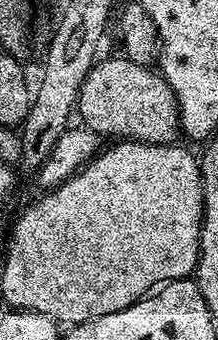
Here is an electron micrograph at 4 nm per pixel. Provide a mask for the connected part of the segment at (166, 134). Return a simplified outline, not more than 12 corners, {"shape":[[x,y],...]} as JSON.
{"shape":[[95,61],[81,125],[110,140],[169,146],[178,102],[161,73]]}

